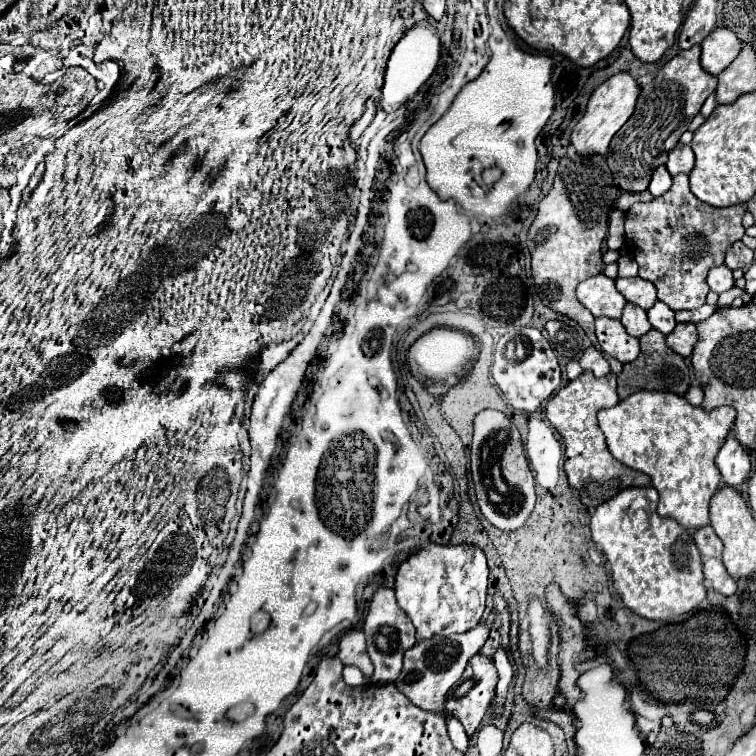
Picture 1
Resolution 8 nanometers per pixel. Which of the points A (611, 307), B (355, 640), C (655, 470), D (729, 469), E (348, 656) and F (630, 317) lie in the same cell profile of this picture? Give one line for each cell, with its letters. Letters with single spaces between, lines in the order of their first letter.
A
B E
C
D
F

